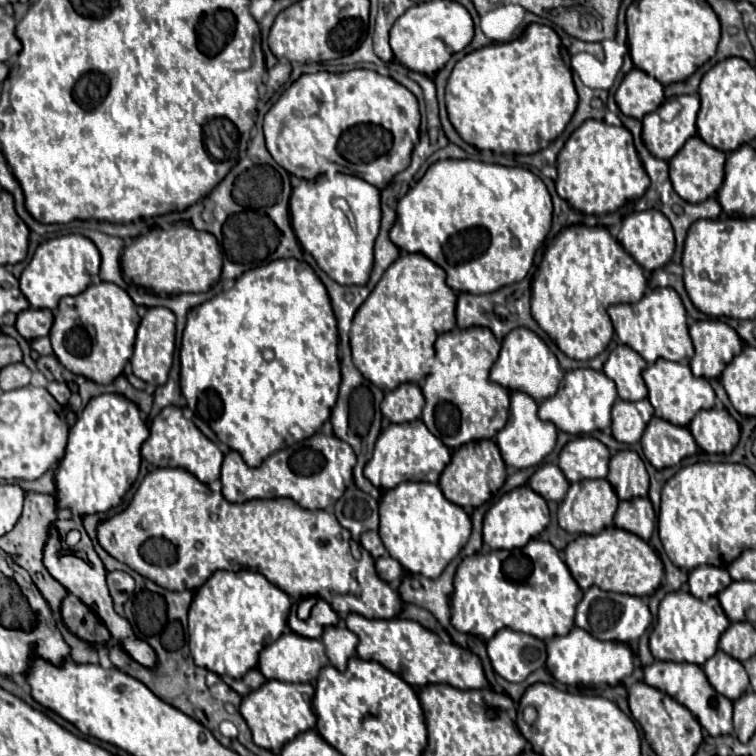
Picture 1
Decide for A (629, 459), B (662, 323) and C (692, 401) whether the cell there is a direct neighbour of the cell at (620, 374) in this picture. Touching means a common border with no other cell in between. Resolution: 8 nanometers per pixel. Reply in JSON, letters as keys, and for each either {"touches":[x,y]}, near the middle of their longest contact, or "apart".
{"A":"apart","B":{"touches":[635,351]},"C":{"touches":[644,381]}}

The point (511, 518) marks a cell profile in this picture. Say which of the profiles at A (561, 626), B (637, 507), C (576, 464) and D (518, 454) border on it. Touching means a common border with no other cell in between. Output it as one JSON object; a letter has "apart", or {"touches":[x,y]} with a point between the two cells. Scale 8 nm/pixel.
{"A":{"touches":[514,547]},"B":"apart","C":"apart","D":"apart"}

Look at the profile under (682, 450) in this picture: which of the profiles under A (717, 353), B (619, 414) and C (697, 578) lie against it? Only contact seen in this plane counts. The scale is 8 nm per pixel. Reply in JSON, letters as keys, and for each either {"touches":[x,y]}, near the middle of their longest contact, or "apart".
{"A":"apart","B":{"touches":[645,428]},"C":"apart"}

